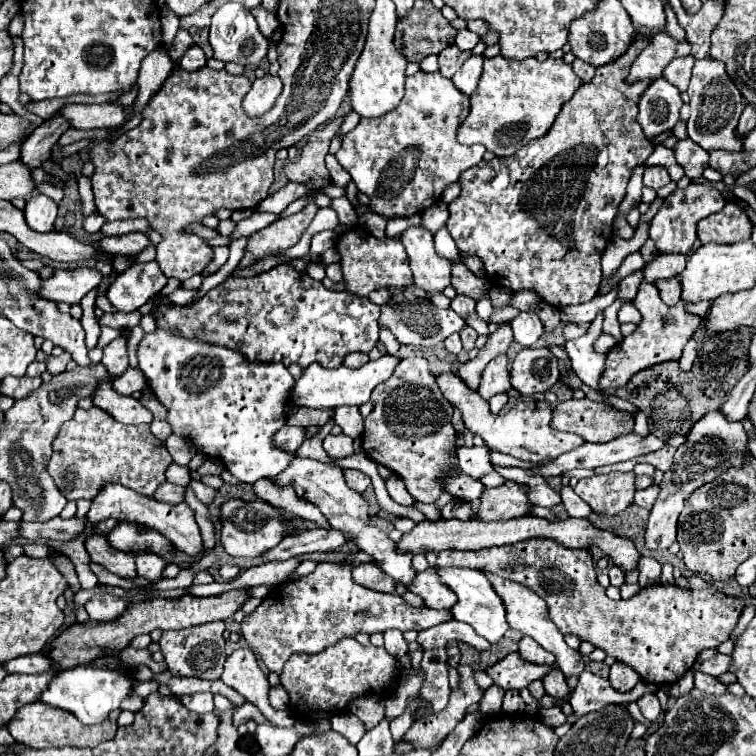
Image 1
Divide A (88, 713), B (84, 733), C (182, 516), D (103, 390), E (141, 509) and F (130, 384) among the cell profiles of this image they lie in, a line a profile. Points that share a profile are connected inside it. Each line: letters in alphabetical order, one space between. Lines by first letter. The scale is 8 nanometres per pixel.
A
B
C E
D
F

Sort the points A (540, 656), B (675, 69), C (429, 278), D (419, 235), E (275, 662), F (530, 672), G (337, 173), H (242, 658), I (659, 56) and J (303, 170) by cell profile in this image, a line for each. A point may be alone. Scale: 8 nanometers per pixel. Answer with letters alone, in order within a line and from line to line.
A
B
C D
E
F
G
H
I
J

